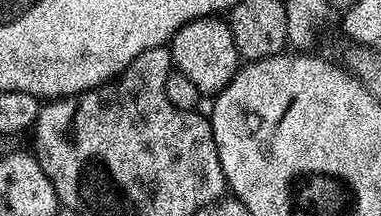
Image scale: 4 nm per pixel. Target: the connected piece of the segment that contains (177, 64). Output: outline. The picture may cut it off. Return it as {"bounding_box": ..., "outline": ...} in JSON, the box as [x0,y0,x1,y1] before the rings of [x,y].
{"bounding_box":[169,16,240,95],"outline":[[[221,16],[201,17],[176,31],[176,35],[169,42],[170,59],[177,72],[188,75],[192,83],[204,95],[217,95],[240,68],[240,58],[236,51],[236,42],[232,39],[229,20]]]}

